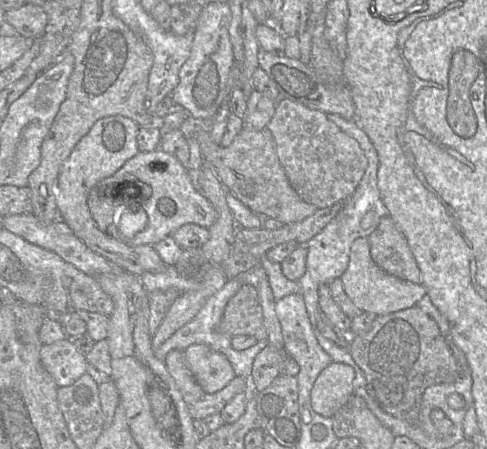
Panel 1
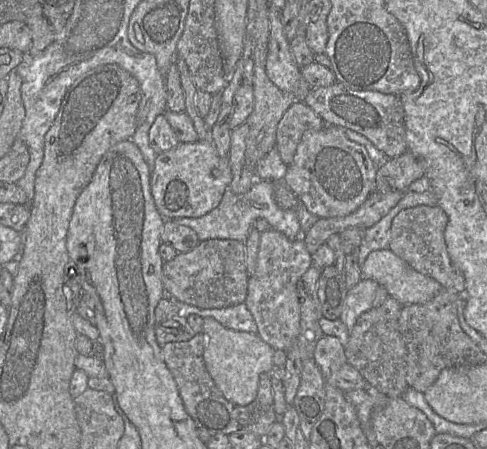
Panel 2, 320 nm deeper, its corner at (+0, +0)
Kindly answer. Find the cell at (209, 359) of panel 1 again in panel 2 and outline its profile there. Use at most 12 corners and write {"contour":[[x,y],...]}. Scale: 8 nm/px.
{"contour":[[203,320],[204,362],[231,403],[257,396],[275,349]]}

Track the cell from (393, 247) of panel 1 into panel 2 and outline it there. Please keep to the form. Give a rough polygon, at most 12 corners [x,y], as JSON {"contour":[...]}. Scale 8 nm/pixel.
{"contour":[[439,206],[400,211],[388,249],[443,288],[465,292]]}

